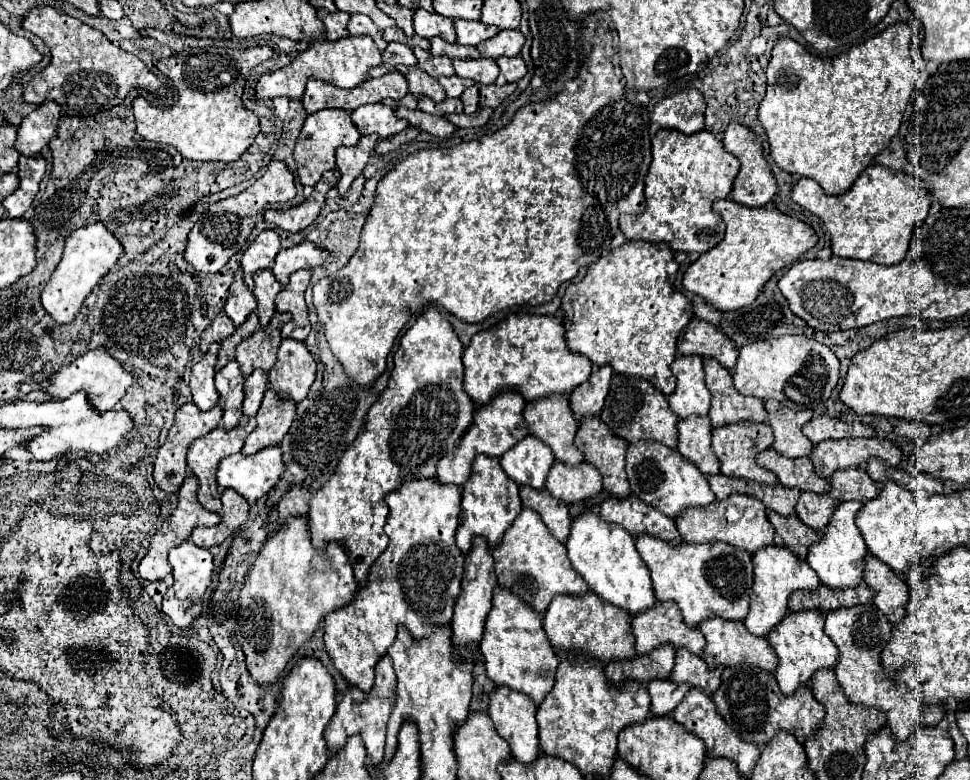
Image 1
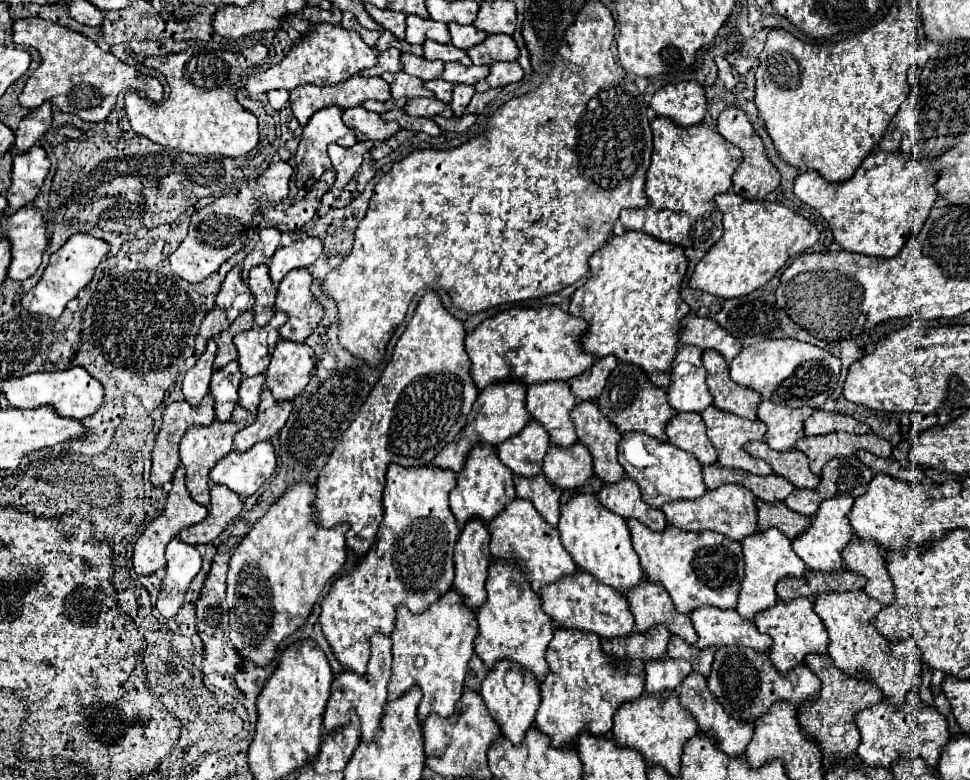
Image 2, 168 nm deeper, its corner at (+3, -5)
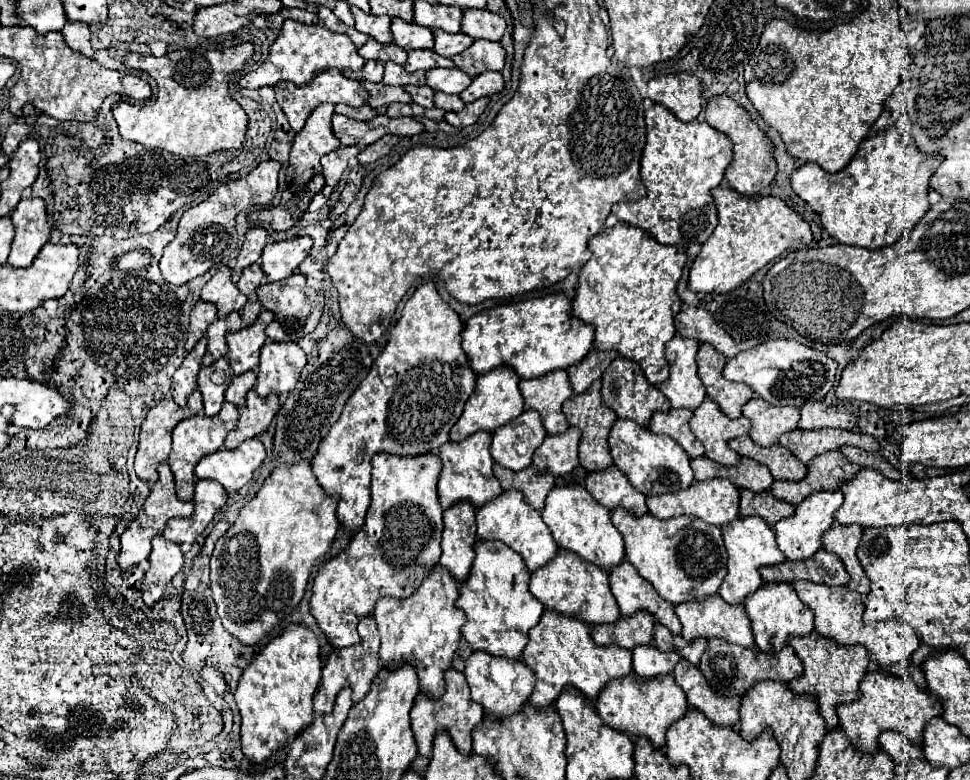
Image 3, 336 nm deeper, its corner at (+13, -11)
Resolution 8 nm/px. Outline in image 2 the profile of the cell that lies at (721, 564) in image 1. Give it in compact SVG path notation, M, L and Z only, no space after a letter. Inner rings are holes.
M627 519L627 525L647 579L659 581L667 589L679 613L689 615L701 605L719 609L733 609L737 605L739 585L745 577L739 541L731 541L715 531L691 533L673 525L667 525L663 531L653 531L635 519Z

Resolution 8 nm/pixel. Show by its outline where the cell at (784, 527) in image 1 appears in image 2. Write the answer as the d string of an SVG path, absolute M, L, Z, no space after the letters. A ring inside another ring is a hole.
M755 499L757 505L757 527L759 529L769 529L769 527L777 527L781 529L789 539L795 539L797 535L801 535L807 525L811 523L809 517L803 517L801 513L795 513L791 509L787 509L787 505L783 501L777 501L775 505L767 503L767 501L759 501Z

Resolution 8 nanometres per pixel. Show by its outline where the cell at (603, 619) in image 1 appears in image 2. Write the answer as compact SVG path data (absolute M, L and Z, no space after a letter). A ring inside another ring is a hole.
M577 569L571 577L561 577L559 581L547 585L541 593L541 601L543 611L553 619L555 627L591 631L601 639L627 637L633 631L633 617L625 595L615 593L615 589L603 585L601 581L595 581L595 577L591 577L591 573L583 573L583 569Z

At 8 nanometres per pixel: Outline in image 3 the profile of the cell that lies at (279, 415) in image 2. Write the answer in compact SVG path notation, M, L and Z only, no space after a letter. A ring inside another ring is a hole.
M253 389L247 393L247 405L241 411L239 425L229 431L225 439L227 449L239 447L245 439L253 439L261 435L273 421L279 411L279 397L269 395L269 399L261 399Z

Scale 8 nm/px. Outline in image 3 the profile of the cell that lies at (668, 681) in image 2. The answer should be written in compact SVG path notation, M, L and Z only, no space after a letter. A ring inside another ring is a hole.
M637 647L633 651L633 671L641 679L655 679L661 675L669 675L673 667L679 663L679 655L675 651L657 651L657 647Z

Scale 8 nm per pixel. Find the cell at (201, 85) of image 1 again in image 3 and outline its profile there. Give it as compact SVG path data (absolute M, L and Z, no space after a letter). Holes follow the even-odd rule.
M241 43L229 49L205 51L201 47L181 49L163 57L129 53L123 63L131 69L141 69L157 81L157 99L147 103L115 103L113 117L123 139L157 147L181 157L201 157L215 151L235 151L243 147L247 135L247 113L227 93L229 77L243 69L251 59L253 45Z

